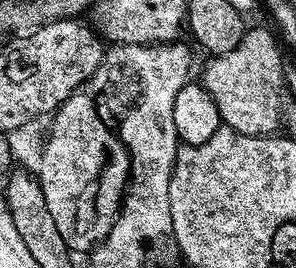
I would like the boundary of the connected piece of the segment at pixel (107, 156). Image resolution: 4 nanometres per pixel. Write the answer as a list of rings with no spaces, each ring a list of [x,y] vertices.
[[[92,93],[72,94],[58,110],[53,111],[51,121],[53,123],[49,126],[49,139],[41,150],[39,181],[43,188],[43,196],[47,200],[47,208],[55,220],[55,225],[59,227],[59,236],[63,236],[70,251],[89,252],[108,236],[113,227],[113,219],[119,213],[119,196],[126,193],[131,177],[129,149],[117,137],[114,127],[101,119]]]

